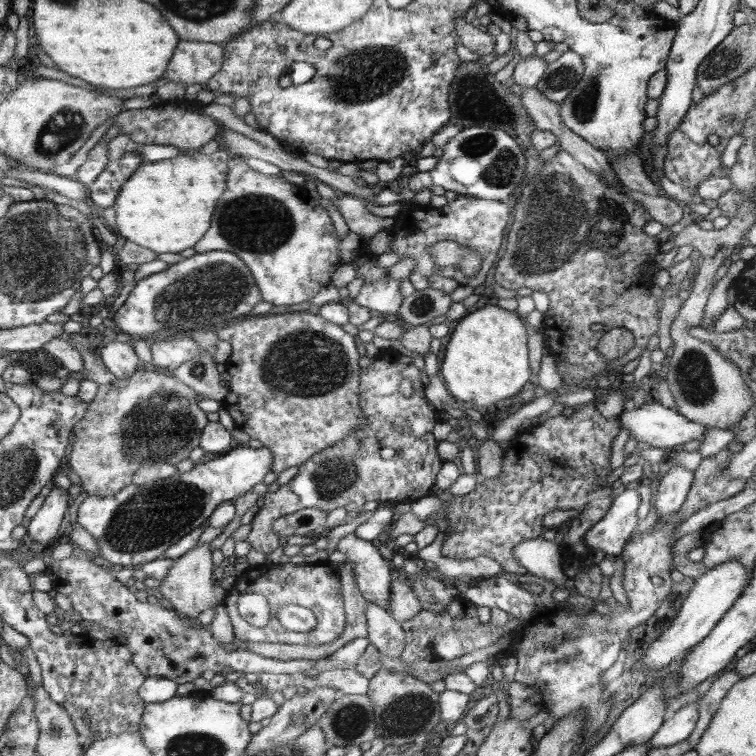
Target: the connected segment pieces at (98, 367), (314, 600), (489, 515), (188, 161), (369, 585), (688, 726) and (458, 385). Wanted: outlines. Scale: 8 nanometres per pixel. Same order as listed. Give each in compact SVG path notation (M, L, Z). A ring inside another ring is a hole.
M79 347L84 368L81 378L98 383L97 395L88 405L86 416L75 426L75 442L72 444L68 464L82 480L83 491L89 496L112 496L127 489L134 482L134 475L143 466L154 462L177 465L188 459L192 449L199 446L199 439L209 423L206 413L196 401L196 391L187 383L180 382L173 374L163 372L162 368L149 367L136 369L130 377L118 379L107 369L94 351Z
M267 564L248 569L237 578L234 586L229 590L224 605L230 622L234 628L236 639L245 642L276 642L295 645L324 645L339 640L347 628L347 600L344 598L343 584L340 583L341 574L334 574L329 565L307 564ZM241 594L262 594L266 597L271 608L272 618L264 627L254 627L244 622L238 614L239 596ZM294 603L308 607L317 616L317 625L310 632L300 633L286 630L277 618L280 605Z
M613 388L600 396L600 401L596 405L590 403L576 405L574 414L556 416L538 423L536 426L531 425L521 430L515 438L509 441L508 450L506 450L502 460L502 473L498 477L485 478L483 482L478 483L476 489L464 496L454 497L447 491L440 492L437 497L444 502L442 508L433 514L430 514L426 520L423 520L427 526L436 526L438 528L437 516L440 514L446 520L446 530L444 541L442 541L442 557L454 558L456 560L469 560L478 556L486 556L492 558L500 564L504 573L527 575L526 568L516 561L515 548L520 544L532 538L538 538L543 533L545 527L542 520L545 514L550 511L560 510L577 510L582 514L571 519L570 529L564 535L562 547L564 547L569 555L575 557L586 558L590 552L584 536L586 532L592 528L592 525L604 518L606 511L611 510L609 504L616 486L610 489L609 493L602 493L605 490L605 479L610 471L608 471L608 460L610 460L610 452L612 452L612 442L614 436L618 436L620 428L620 414L624 412L624 390L614 392ZM600 479L600 487L594 484ZM588 492L599 492L597 495L586 496Z
M224 150L212 154L188 152L176 158L160 162L144 161L140 168L123 184L113 208L116 213L117 235L126 238L154 252L178 254L186 248L192 248L210 228L212 216L215 216L216 205L227 189L228 171L232 155Z
M352 532L337 543L340 552L346 554L346 565L350 566L356 587L367 601L388 610L392 565L383 559L380 548L371 541L358 538Z
M697 702L678 710L664 721L662 728L650 740L652 748L666 748L684 742L696 727L698 721Z
M485 305L477 309L474 308L463 317L449 334L450 341L444 348L444 360L440 364L439 374L443 382L446 383L447 391L454 398L467 402L467 406L473 406L482 410L484 406L492 408L498 400L504 400L518 394L526 382L530 382L530 362L528 362L528 340L529 334L526 326L522 322L521 316L516 316L515 311L509 311L498 305Z

